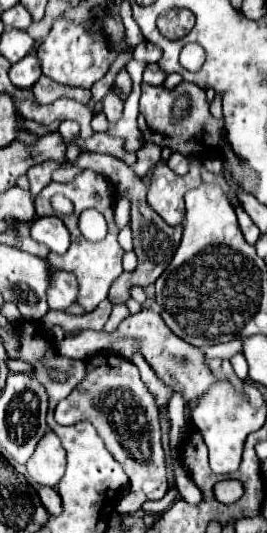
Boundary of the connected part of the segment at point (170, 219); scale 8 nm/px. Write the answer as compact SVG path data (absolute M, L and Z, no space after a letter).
M158 165L152 171L148 205L168 225L178 225L184 219L184 193L190 187L198 187L198 183L202 183L198 169L190 169L184 177L178 177L168 169L168 165Z

